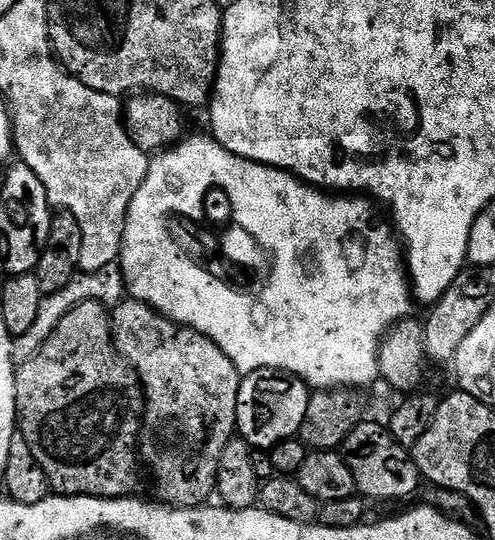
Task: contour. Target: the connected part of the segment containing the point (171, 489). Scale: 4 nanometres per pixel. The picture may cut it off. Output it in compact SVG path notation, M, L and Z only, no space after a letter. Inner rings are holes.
M126 299L110 310L111 338L119 356L135 370L143 386L143 416L138 452L144 466L151 468L155 493L160 502L172 507L193 509L212 500L219 484L219 464L222 452L236 432L235 412L241 374L237 367L205 334L189 325L178 325L161 315L151 305Z

